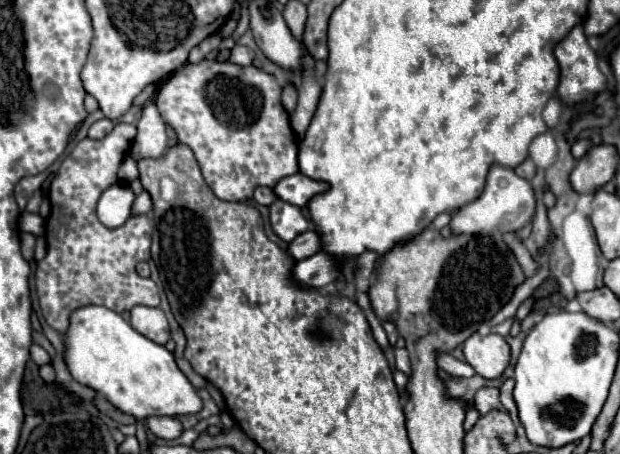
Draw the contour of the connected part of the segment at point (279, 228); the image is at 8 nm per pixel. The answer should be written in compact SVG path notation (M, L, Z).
M277 199L277 201L273 201L269 211L271 211L269 219L271 219L273 231L287 243L293 241L299 233L309 229L309 221L307 221L307 217L303 217L303 211L291 203Z

